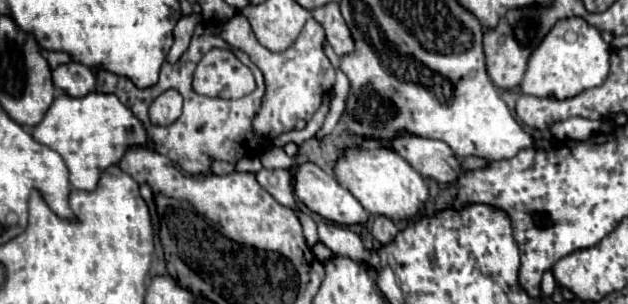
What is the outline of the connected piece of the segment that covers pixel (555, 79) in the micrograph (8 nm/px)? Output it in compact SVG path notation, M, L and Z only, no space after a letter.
M583 17L559 19L551 33L547 33L541 45L533 51L521 81L521 91L533 97L575 97L585 89L603 85L609 75L609 59L611 47L601 39L599 29L589 25Z

